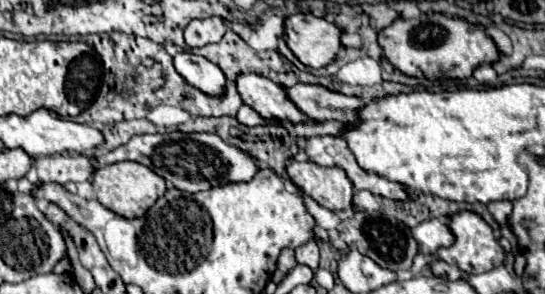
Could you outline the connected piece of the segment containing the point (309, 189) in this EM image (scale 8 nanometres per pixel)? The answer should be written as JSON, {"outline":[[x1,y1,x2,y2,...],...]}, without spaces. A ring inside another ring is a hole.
{"outline":[[292,161,288,165,288,177,298,189,330,211,344,211,352,207,354,187,342,169,320,167,310,161]]}

